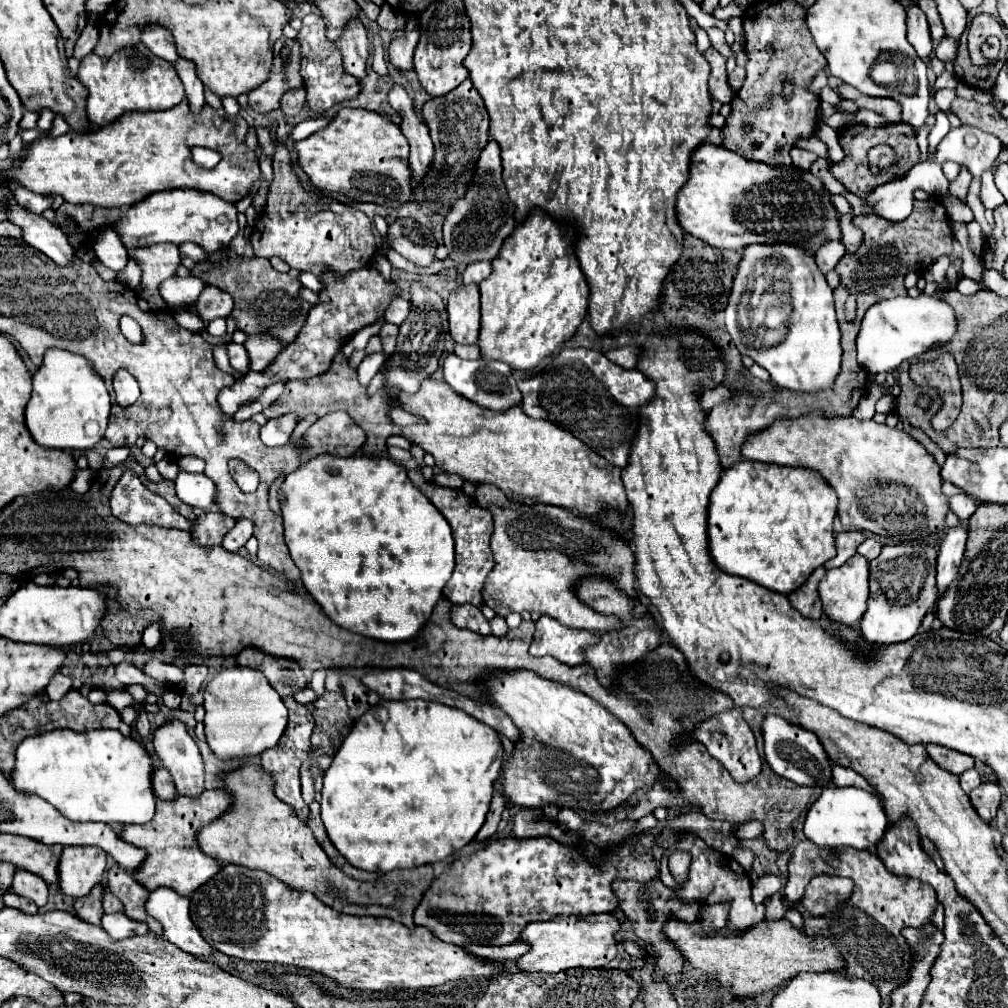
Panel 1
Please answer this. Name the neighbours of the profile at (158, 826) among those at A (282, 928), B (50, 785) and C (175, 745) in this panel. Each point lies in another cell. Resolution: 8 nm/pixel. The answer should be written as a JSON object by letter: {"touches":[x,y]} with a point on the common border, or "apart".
{"A":{"touches":[207,880]},"B":{"touches":[147,821]},"C":{"touches":[191,796]}}

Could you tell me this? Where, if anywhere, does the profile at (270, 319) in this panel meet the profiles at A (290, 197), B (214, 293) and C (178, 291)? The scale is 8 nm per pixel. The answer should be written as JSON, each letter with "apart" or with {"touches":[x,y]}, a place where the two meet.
{"A":{"touches":[262,257]},"B":{"touches":[224,291]},"C":{"touches":[199,278]}}

